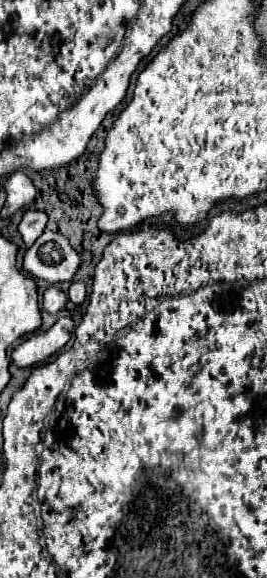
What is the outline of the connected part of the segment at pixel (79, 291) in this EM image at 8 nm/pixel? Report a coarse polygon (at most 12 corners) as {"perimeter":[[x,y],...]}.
{"perimeter":[[71,283],[69,301],[81,305],[87,295],[85,283]]}

